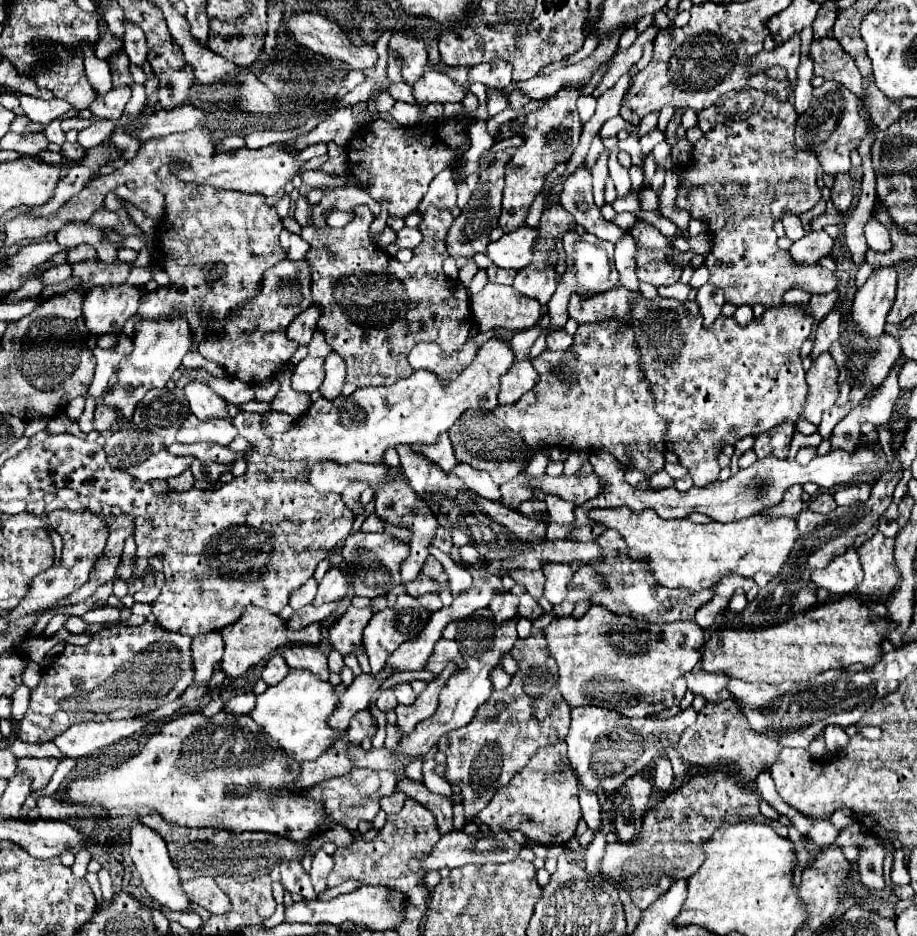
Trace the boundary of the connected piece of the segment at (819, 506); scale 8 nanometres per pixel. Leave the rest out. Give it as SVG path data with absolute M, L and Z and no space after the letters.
M820 494L818 498L812 500L812 506L810 506L814 512L820 512L820 514L828 514L830 510L836 508L836 500L832 494Z

